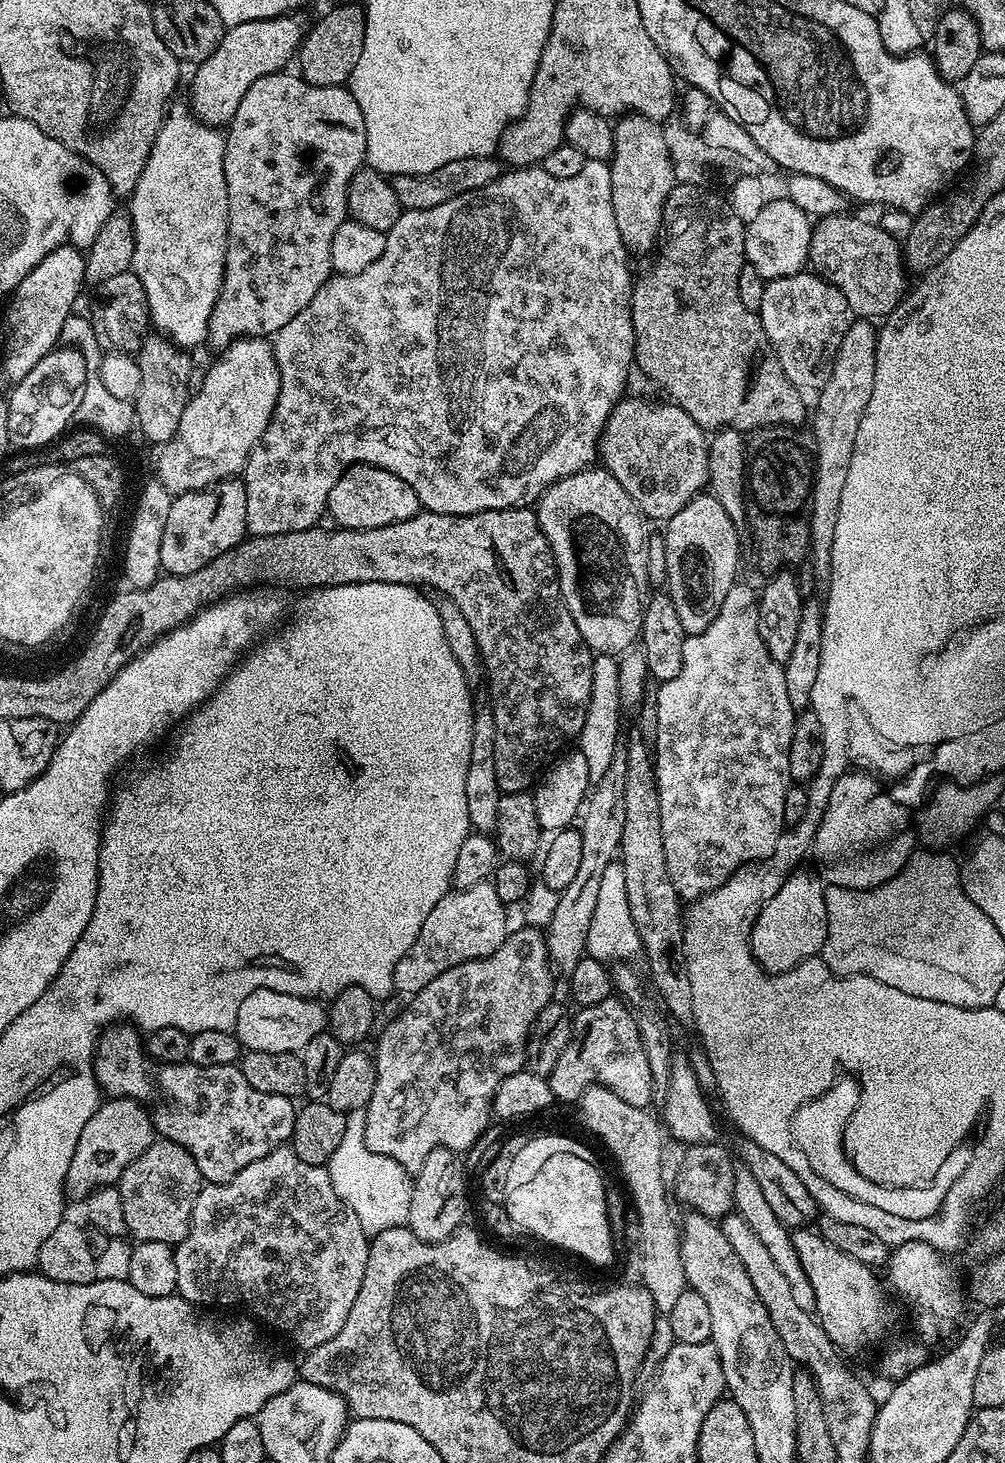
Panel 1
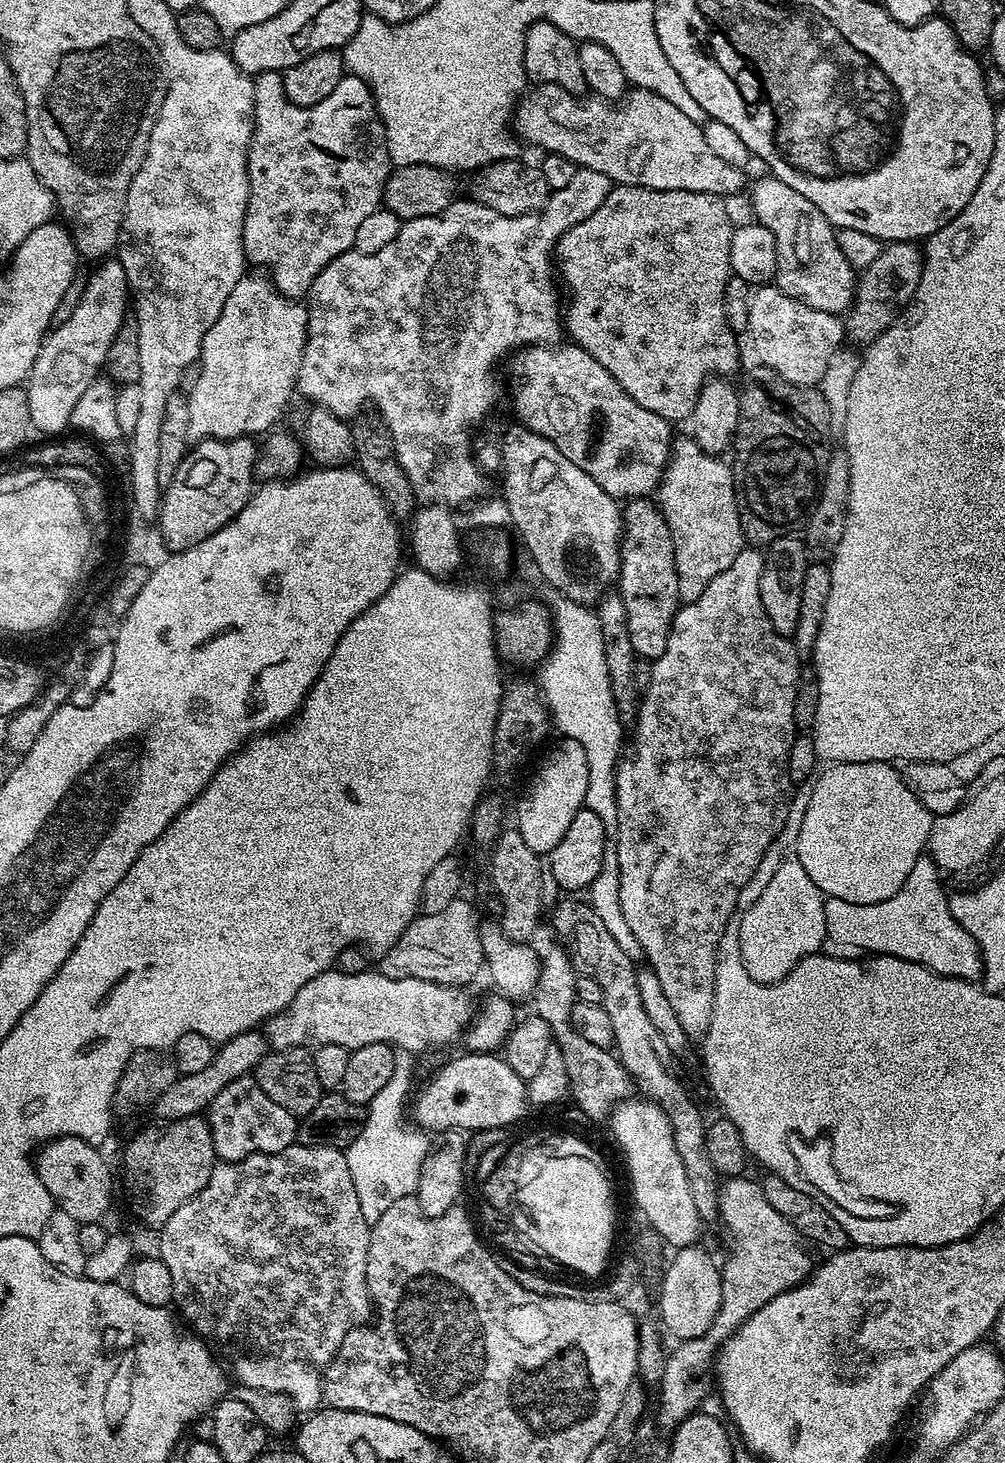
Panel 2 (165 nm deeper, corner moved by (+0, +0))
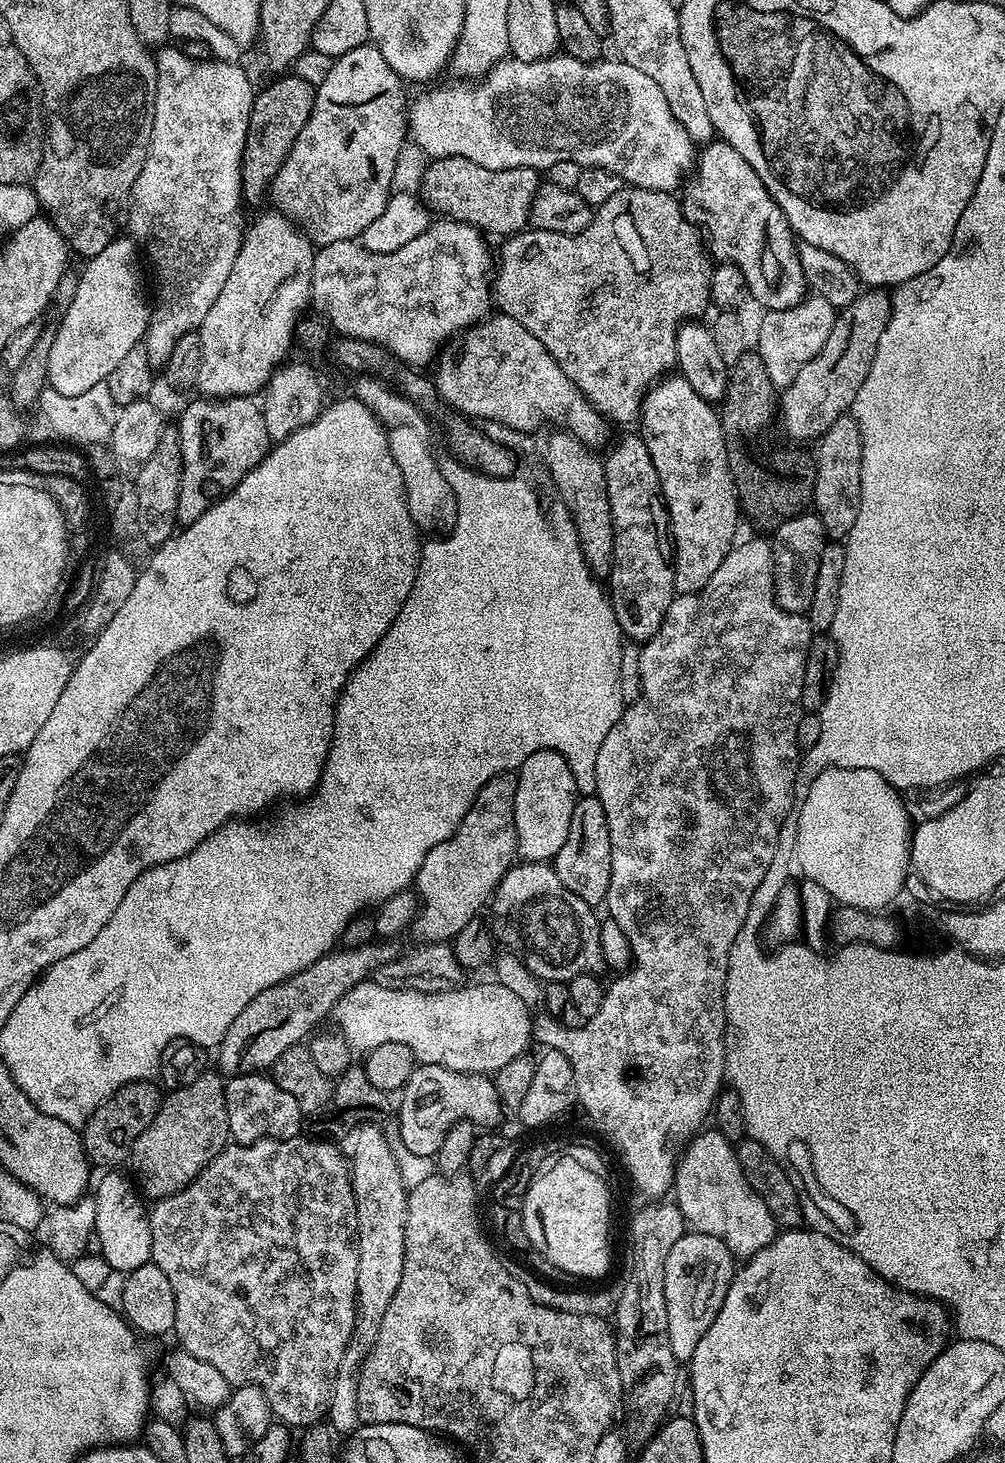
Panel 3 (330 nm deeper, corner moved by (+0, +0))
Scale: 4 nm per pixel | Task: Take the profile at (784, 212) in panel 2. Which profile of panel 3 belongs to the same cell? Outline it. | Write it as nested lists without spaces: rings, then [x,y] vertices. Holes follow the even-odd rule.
[[[716,138],[699,149],[694,165],[694,175],[683,189],[682,207],[684,216],[695,224],[701,233],[706,234],[706,248],[709,253],[716,252],[715,259],[734,264],[742,274],[747,295],[761,304],[761,309],[773,312],[793,308],[806,296],[806,285],[796,252],[797,241],[792,227],[782,214],[778,202],[762,186],[762,178],[754,174],[754,166],[734,150],[725,140]]]

